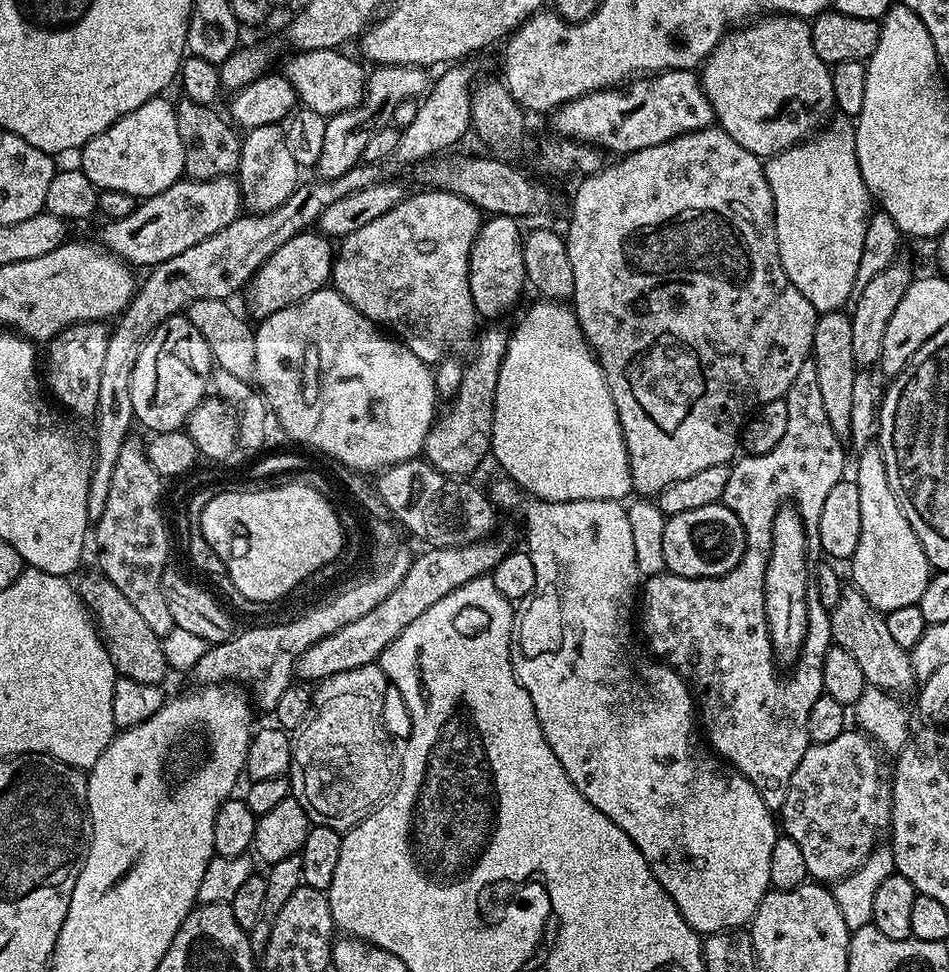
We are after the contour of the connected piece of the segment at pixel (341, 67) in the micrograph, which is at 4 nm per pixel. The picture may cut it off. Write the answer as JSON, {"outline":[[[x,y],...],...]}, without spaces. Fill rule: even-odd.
{"outline":[[[334,48],[296,52],[293,57],[293,60],[282,68],[282,72],[294,86],[299,103],[303,107],[326,118],[360,107],[366,96],[366,68],[363,68],[365,65],[359,59],[351,60],[344,50]]]}

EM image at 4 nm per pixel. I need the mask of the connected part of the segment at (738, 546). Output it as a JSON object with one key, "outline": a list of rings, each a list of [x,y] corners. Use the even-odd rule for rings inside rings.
{"outline":[[[722,502],[686,510],[686,514],[668,517],[666,531],[662,534],[664,567],[673,576],[686,578],[714,578],[724,576],[738,562],[746,548],[742,522]]]}

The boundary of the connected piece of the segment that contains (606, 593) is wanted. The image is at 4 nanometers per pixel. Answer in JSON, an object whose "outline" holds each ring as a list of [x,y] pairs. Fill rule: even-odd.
{"outline":[[[529,499],[529,504],[524,508],[524,524],[528,527],[528,545],[526,551],[528,557],[534,562],[534,574],[536,581],[534,582],[534,590],[530,590],[528,599],[521,600],[515,605],[514,615],[512,618],[512,669],[516,675],[516,681],[526,690],[526,694],[530,694],[530,702],[534,702],[534,710],[538,714],[538,722],[542,726],[542,734],[546,738],[546,742],[550,746],[550,750],[554,750],[554,754],[558,758],[558,762],[562,762],[562,766],[566,770],[566,774],[570,778],[570,782],[574,782],[576,789],[583,794],[586,799],[592,803],[599,812],[606,814],[606,818],[610,818],[610,822],[618,825],[626,835],[631,838],[641,854],[646,858],[646,862],[651,866],[652,873],[658,878],[658,882],[670,894],[670,898],[675,902],[677,908],[680,909],[682,918],[686,918],[686,922],[695,932],[707,934],[710,932],[727,932],[730,928],[738,928],[747,925],[752,919],[752,915],[756,912],[756,908],[760,905],[760,899],[764,893],[769,891],[772,879],[770,878],[770,854],[774,850],[774,842],[778,835],[778,824],[774,819],[773,813],[762,802],[762,798],[758,794],[758,790],[754,790],[754,786],[748,781],[743,774],[731,764],[717,758],[706,747],[705,741],[702,739],[701,733],[698,731],[698,716],[694,711],[694,697],[686,683],[673,668],[668,667],[663,662],[651,662],[652,664],[640,664],[635,668],[632,665],[632,648],[628,644],[624,644],[624,640],[620,635],[624,632],[624,627],[628,624],[628,619],[633,619],[634,608],[632,612],[632,603],[638,600],[638,585],[641,583],[642,577],[638,566],[634,562],[634,541],[630,535],[630,518],[628,517],[628,509],[621,501],[618,500],[537,500]]]}

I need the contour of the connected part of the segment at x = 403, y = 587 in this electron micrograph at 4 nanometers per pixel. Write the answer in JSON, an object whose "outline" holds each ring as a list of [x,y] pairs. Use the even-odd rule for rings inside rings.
{"outline":[[[497,538],[478,540],[464,547],[428,548],[416,560],[409,563],[406,575],[400,585],[394,589],[370,614],[362,614],[358,622],[342,626],[334,634],[314,642],[296,660],[295,675],[304,682],[319,682],[334,674],[346,670],[361,668],[367,664],[377,663],[380,655],[414,622],[414,618],[426,614],[434,602],[442,602],[446,594],[458,590],[474,578],[489,575],[498,562],[507,555],[508,546]]]}

